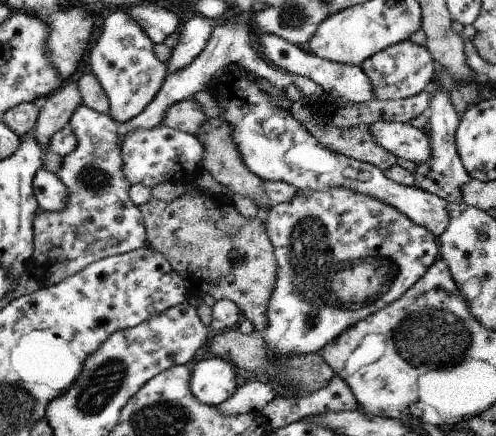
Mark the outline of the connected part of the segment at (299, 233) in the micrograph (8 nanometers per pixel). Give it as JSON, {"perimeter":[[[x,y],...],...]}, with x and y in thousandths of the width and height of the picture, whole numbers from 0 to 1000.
{"perimeter":[[[675,429],[675,433],[651,433],[651,438],[599,438],[595,452],[587,452],[587,461],[563,466],[548,472],[536,493],[534,511],[536,532],[546,562],[552,564],[552,587],[558,596],[558,640],[550,654],[550,672],[538,700],[538,750],[526,761],[526,773],[538,791],[542,819],[587,819],[587,814],[615,814],[617,810],[635,810],[647,805],[667,780],[683,773],[700,752],[716,741],[724,741],[730,732],[760,718],[764,709],[780,704],[790,690],[804,686],[835,649],[841,649],[877,596],[885,592],[883,546],[857,521],[833,511],[804,479],[744,452],[732,443],[720,443],[712,433],[696,433],[696,429]]]}

